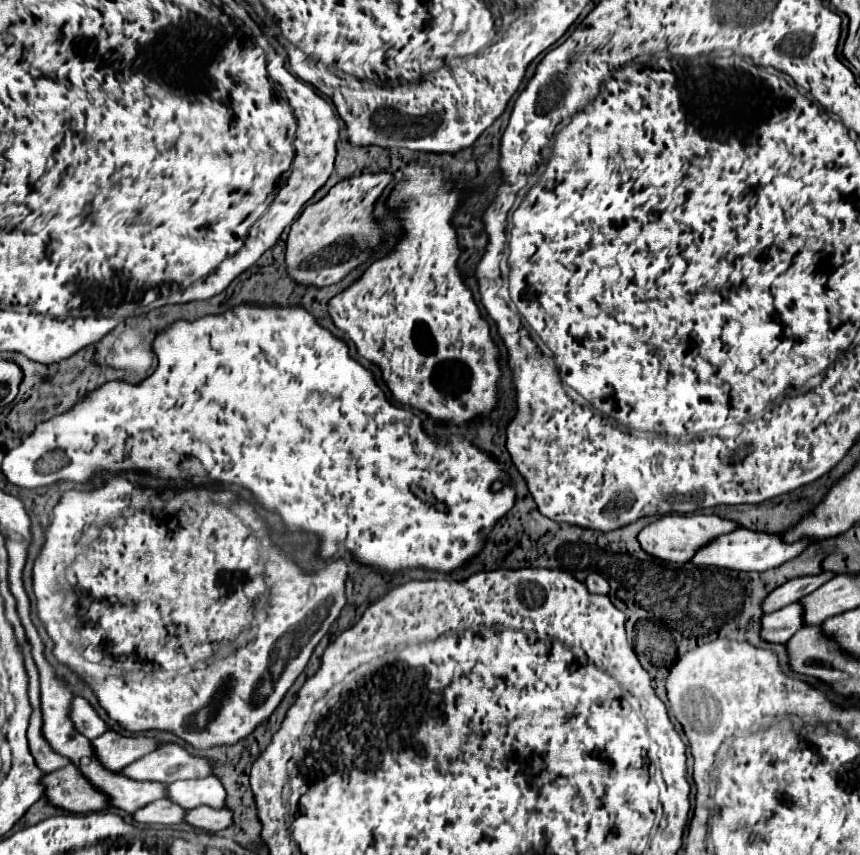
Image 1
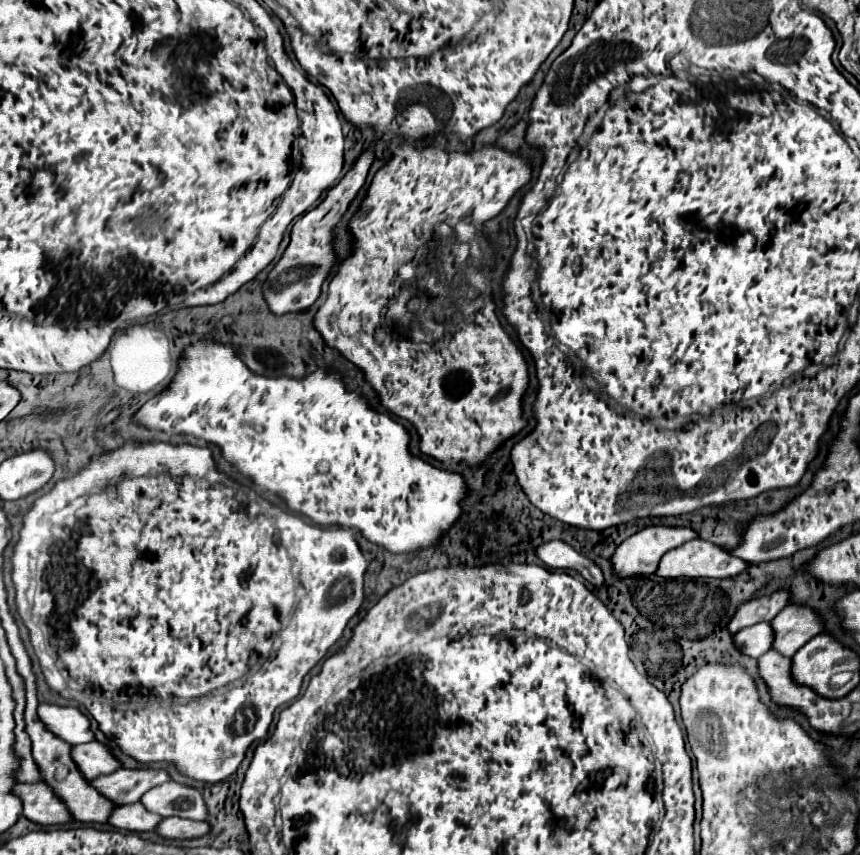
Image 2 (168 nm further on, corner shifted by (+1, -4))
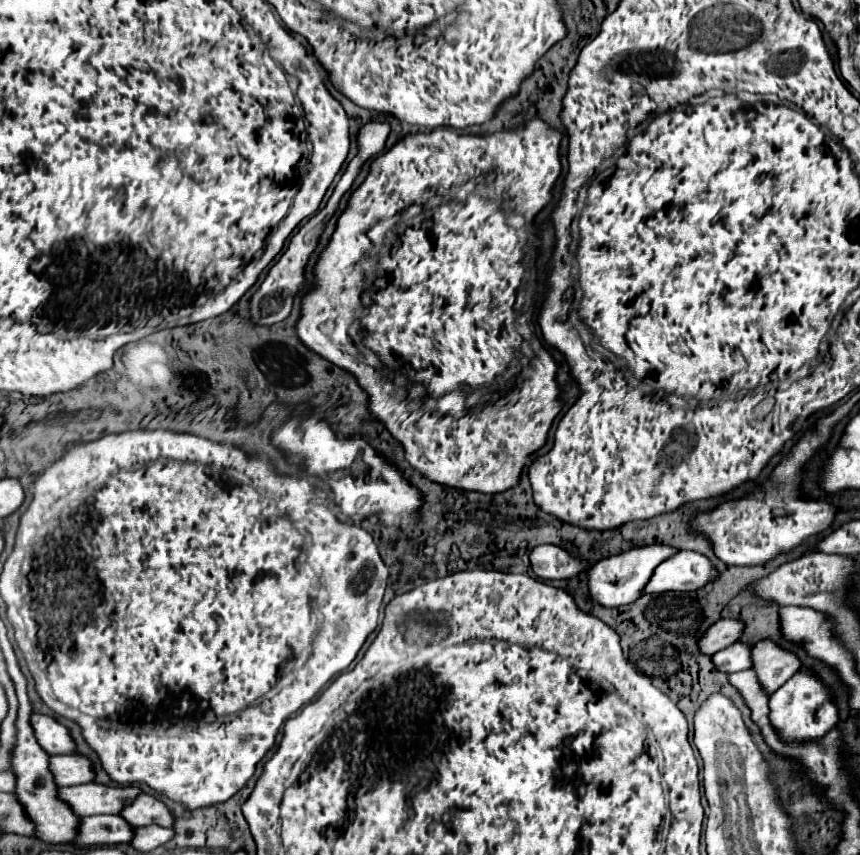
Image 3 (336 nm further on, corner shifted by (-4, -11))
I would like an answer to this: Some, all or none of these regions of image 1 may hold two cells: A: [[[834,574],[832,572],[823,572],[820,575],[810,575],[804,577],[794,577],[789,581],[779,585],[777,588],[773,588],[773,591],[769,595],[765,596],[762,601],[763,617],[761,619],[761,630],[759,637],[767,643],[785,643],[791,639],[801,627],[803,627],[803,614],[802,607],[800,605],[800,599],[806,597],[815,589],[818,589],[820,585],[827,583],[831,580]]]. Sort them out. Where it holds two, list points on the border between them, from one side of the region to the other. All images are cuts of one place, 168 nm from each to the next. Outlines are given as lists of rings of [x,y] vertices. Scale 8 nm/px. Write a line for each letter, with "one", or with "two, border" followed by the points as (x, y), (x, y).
A: two, border (799, 602), (793, 602), (764, 614)

